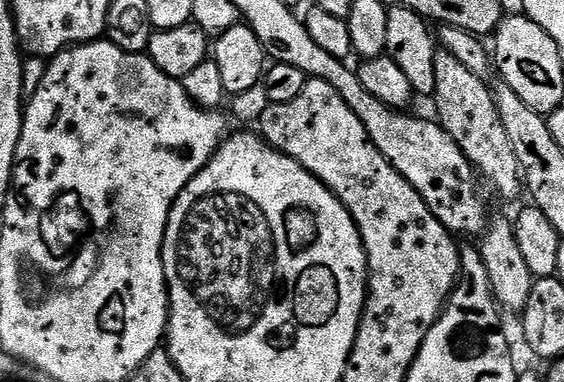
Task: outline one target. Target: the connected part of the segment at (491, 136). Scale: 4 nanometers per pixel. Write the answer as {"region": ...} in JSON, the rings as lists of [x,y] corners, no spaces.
{"region":[[[437,48],[434,55],[434,79],[437,113],[435,116],[439,125],[452,136],[458,147],[462,147],[466,159],[477,174],[483,180],[485,177],[506,200],[514,200],[519,193],[522,193],[520,164],[514,155],[514,147],[510,147],[506,127],[502,127],[493,90],[487,85],[489,82],[483,77],[474,75],[470,67],[458,63],[458,59],[450,55],[450,51],[442,48]]]}

